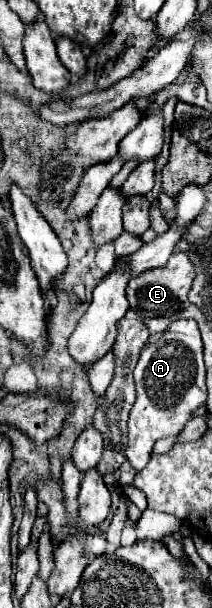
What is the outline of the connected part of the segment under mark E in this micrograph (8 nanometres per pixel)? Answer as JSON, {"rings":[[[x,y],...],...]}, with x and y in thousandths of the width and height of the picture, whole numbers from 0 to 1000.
{"rings":[[[821,414],[783,438],[689,444],[670,451],[642,451],[613,461],[613,470],[594,474],[613,510],[670,526],[745,523],[745,520],[830,520],[840,513],[858,513],[896,503],[887,480],[906,474],[906,464],[915,464],[915,438],[906,438],[887,418]]]}

